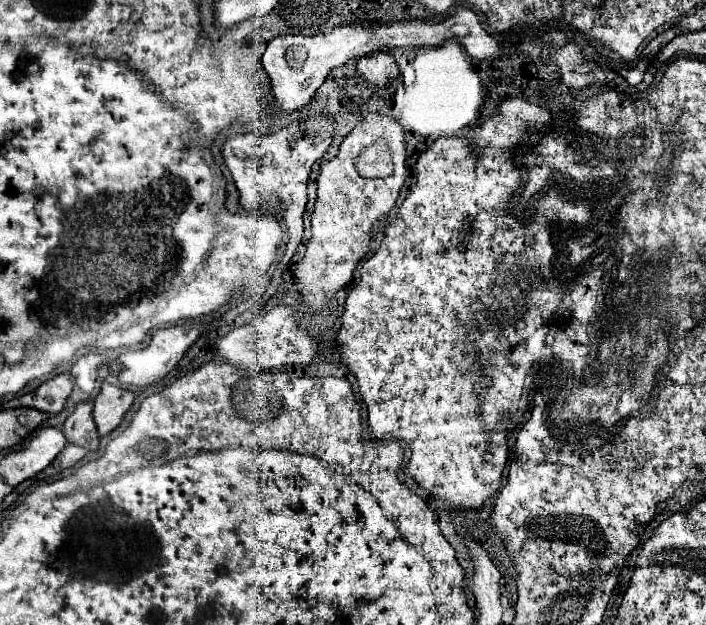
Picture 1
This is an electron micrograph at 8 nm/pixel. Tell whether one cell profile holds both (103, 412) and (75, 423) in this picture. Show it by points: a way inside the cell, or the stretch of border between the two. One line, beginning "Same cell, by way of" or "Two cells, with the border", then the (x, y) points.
Two cells, with the border (93, 403), (92, 416), (94, 422), (96, 423), (98, 434), (101, 437)

